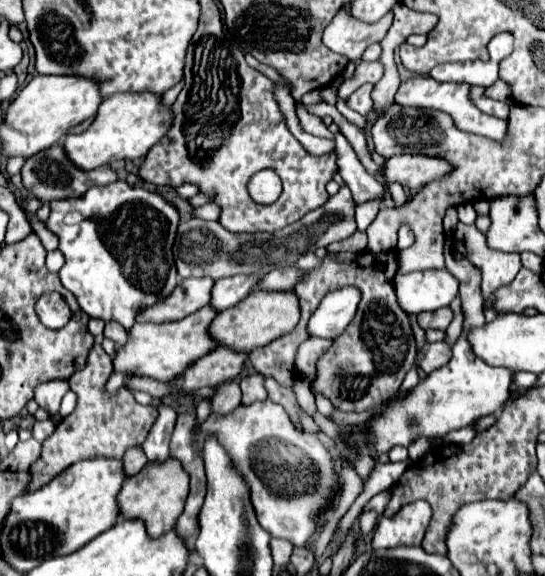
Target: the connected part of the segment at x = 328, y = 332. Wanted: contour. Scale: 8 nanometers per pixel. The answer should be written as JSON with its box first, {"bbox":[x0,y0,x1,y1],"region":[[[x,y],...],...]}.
{"bbox":[308,286,362,338],"region":[[[344,286],[326,294],[308,322],[308,332],[320,338],[338,338],[354,320],[360,298],[362,294],[354,286]]]}

